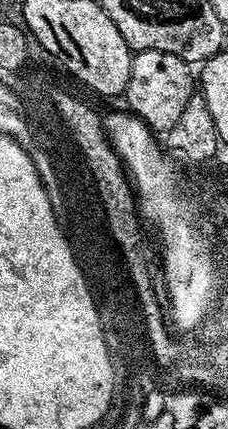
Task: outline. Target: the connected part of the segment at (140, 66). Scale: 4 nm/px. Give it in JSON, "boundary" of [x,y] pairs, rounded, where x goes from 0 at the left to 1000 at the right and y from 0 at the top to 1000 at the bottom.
{"boundary":[[[667,114],[605,117],[579,131],[566,193],[548,219],[553,252],[605,270],[675,305],[737,305],[794,270],[794,259],[829,238],[864,189],[842,154],[776,128]]]}

